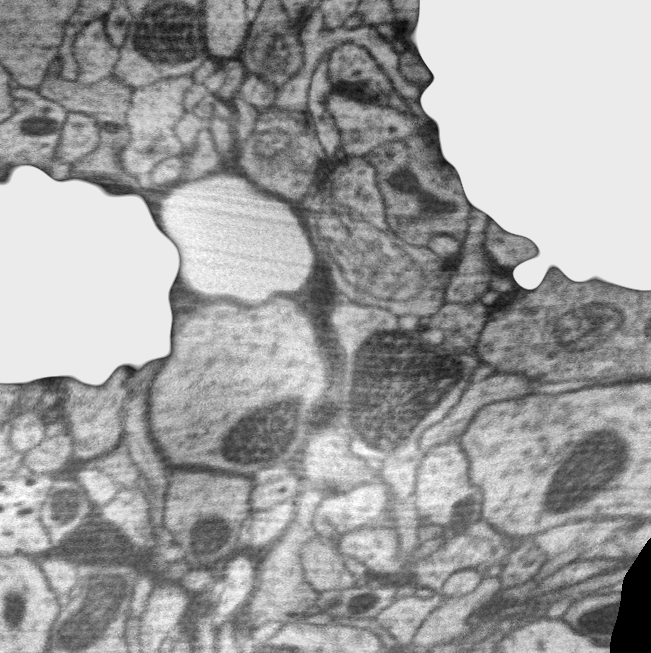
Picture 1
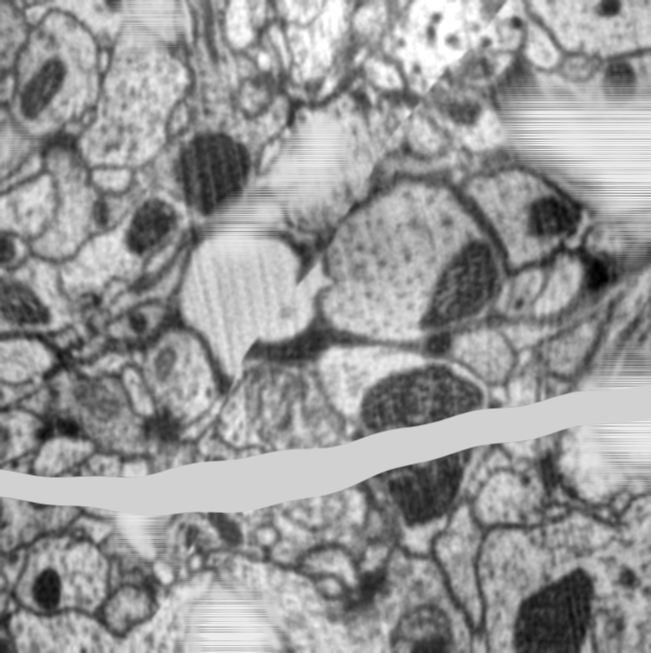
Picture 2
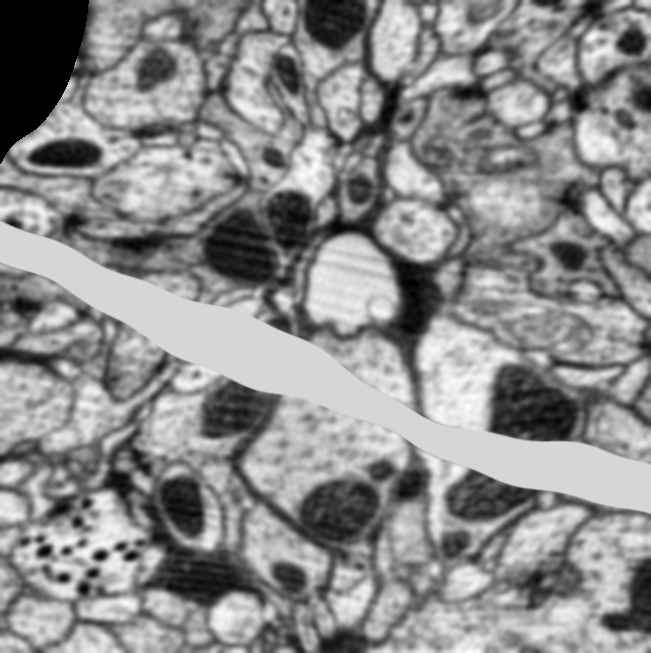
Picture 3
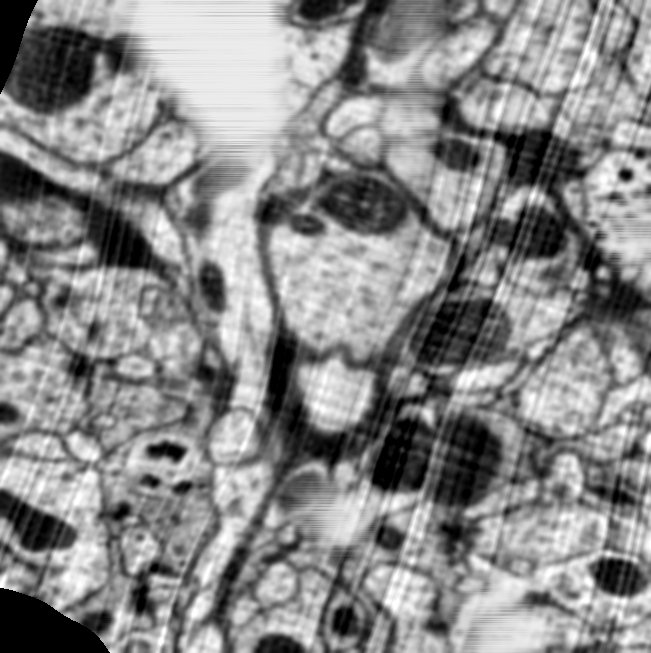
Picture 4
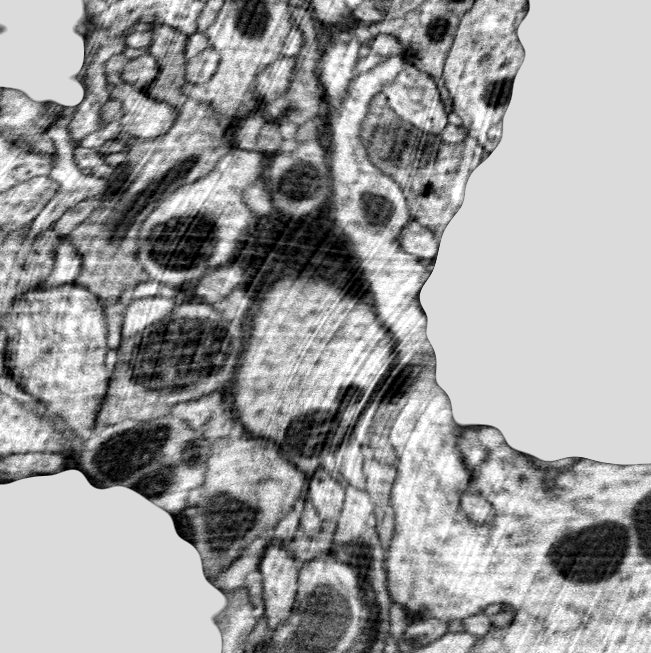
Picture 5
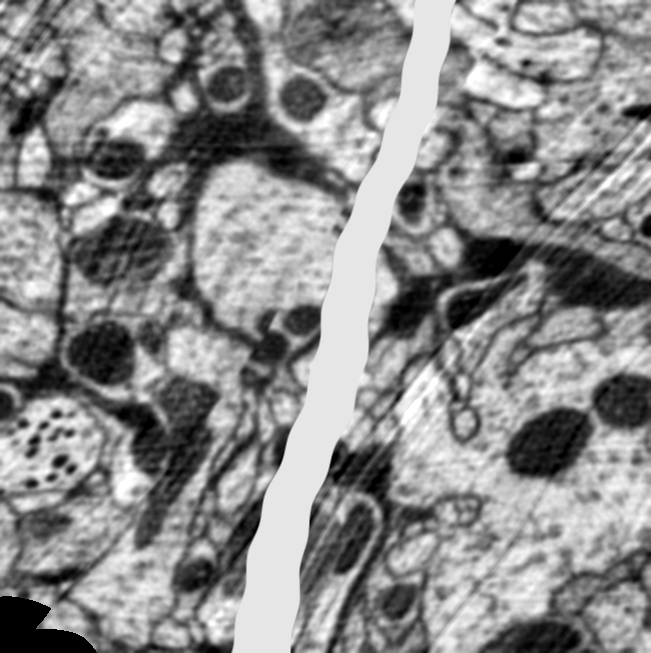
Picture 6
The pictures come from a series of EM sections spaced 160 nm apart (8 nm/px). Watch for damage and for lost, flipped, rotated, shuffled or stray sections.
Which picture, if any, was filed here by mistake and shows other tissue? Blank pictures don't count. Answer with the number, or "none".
none

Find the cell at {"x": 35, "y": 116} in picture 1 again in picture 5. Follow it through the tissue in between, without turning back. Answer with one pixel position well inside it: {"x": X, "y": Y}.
{"x": 17, "y": 206}

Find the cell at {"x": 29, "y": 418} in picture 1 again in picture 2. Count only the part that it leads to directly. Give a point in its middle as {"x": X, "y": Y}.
{"x": 385, "y": 74}

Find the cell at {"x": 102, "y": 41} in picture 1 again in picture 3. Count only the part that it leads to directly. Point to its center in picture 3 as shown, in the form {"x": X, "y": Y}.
{"x": 245, "y": 92}

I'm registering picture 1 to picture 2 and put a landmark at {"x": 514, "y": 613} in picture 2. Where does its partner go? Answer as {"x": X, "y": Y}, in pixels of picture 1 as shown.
{"x": 580, "y": 422}

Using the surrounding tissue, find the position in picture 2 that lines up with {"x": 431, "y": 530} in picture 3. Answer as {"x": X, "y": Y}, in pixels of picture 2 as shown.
{"x": 466, "y": 370}

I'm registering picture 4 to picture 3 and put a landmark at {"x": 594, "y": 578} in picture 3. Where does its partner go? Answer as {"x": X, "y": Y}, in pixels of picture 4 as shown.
{"x": 136, "y": 87}

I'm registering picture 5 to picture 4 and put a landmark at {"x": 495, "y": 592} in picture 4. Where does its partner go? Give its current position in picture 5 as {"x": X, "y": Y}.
{"x": 80, "y": 140}

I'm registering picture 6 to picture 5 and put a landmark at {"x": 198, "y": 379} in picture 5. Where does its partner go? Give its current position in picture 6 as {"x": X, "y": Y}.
{"x": 149, "y": 282}

